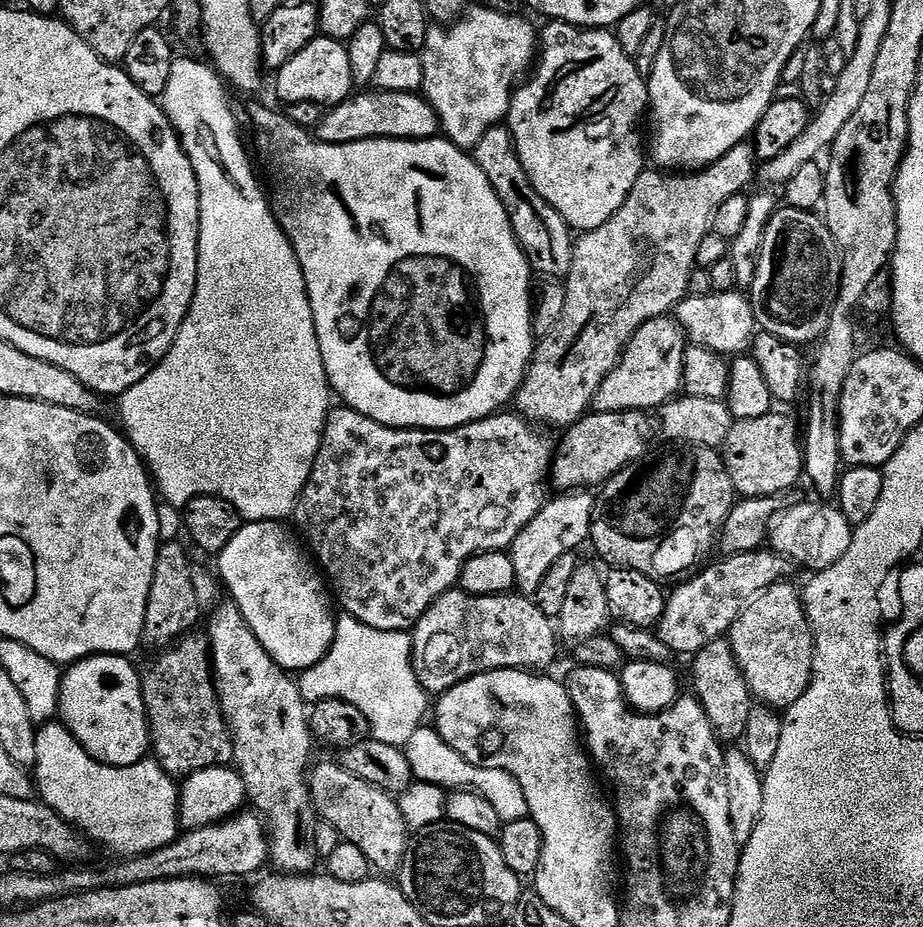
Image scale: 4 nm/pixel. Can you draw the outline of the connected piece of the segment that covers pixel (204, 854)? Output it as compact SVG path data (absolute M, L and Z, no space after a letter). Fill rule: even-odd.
M237 814L218 824L185 831L171 844L156 852L125 859L120 862L124 864L113 870L111 883L117 888L128 888L132 884L145 884L151 880L248 876L251 872L258 871L270 860L266 828L259 815L244 815Z

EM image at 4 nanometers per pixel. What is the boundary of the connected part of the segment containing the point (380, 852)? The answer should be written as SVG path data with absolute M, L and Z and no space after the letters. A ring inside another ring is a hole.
M334 762L332 764L320 764L317 768L315 765L311 769L310 792L311 803L314 808L320 811L321 818L329 819L329 826L338 835L349 835L344 837L347 843L358 846L358 850L362 850L366 854L369 865L375 871L376 868L380 871L377 873L399 873L400 866L404 862L406 849L410 844L410 839L408 840L408 833L410 832L400 813L399 803L393 797L387 794L377 795L377 788L370 786L370 782L362 782L362 778L350 774ZM355 796L356 801L351 804L351 800Z

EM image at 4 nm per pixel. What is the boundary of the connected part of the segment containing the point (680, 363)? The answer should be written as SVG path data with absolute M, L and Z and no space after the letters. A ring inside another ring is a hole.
M659 316L632 334L619 358L619 363L605 377L596 392L597 413L630 412L659 409L681 391L684 382L684 350L686 336L679 323L668 316Z

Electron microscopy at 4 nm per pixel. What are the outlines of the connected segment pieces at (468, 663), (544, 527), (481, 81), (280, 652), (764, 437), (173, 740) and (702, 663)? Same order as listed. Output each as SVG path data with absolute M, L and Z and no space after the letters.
M453 590L439 596L435 602L428 607L426 614L416 623L414 631L411 633L412 639L412 668L416 671L416 677L420 679L420 685L429 694L443 694L463 680L468 680L471 676L481 676L483 672L497 672L503 668L518 668L521 670L544 670L548 663L556 656L556 640L558 632L553 621L549 619L539 603L535 599L524 594L501 594L499 596L470 596L463 590Z
M576 490L571 494L557 495L557 500L545 503L540 513L518 534L512 543L510 555L516 575L516 588L521 593L539 593L548 572L568 556L567 552L574 551L583 540L589 539L594 519L592 494L588 490Z
M477 6L470 12L461 15L460 19L451 25L452 33L449 36L440 36L437 40L436 37L429 39L427 51L422 56L423 62L432 62L432 68L446 70L446 74L452 74L452 96L444 96L444 112L436 114L442 114L439 121L443 135L461 150L475 149L482 134L497 127L507 117L514 85L533 67L534 57L538 52L537 29L535 32L531 22L523 20L523 15L498 14L483 6Z
M274 520L245 523L238 530L238 534L234 534L231 542L218 553L218 560L220 576L232 595L231 603L242 610L258 642L262 642L262 646L270 658L274 658L278 667L289 673L299 674L313 668L332 649L332 639L336 636L336 620L328 609L327 598L324 597L326 584L321 573L311 563L304 564L295 538L283 528L284 526L283 523Z
M773 410L762 418L736 420L724 442L722 455L733 486L741 497L779 497L780 492L795 486L805 475L804 450L796 424L780 410Z
M185 634L156 660L156 665L143 677L144 710L148 714L150 752L155 763L173 778L187 778L221 762L232 760L232 733L224 720L216 698L216 681L212 670L212 654L207 635Z
M724 638L715 640L712 644L707 644L701 652L695 653L693 660L696 660L692 664L692 684L696 687L694 696L699 700L717 740L724 746L743 741L747 719L754 707L754 698L736 664L732 645Z

